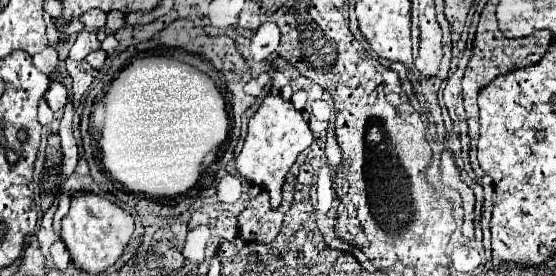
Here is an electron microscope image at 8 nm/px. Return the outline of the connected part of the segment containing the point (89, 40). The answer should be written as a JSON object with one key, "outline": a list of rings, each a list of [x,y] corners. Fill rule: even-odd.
{"outline":[[[82,30],[76,36],[76,40],[74,40],[72,48],[70,48],[70,56],[68,58],[72,58],[72,60],[84,60],[90,52],[94,52],[98,48],[100,48],[100,42],[96,40],[96,32]]]}

